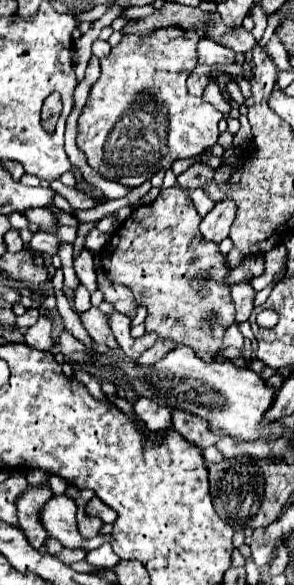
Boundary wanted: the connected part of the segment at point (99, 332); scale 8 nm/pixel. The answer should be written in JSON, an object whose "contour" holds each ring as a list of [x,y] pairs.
{"contour":[[[92,306],[92,308],[90,308],[88,312],[84,312],[80,318],[82,318],[84,328],[88,330],[88,334],[92,336],[92,340],[94,340],[96,344],[106,344],[106,346],[112,348],[112,350],[118,348],[118,342],[116,342],[112,330],[110,330],[110,326],[108,326],[108,316],[106,316],[106,314],[102,314],[98,308]]]}

